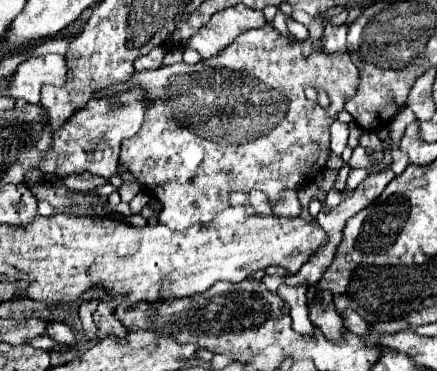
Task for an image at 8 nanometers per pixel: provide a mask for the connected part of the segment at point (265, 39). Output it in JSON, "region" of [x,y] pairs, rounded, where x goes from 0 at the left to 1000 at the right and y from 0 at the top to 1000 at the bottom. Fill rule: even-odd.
{"region":[[[611,62],[597,78],[574,78],[574,84],[556,89],[556,100],[542,100],[492,159],[469,159],[469,164],[455,164],[446,175],[405,170],[405,175],[391,175],[391,181],[364,181],[364,186],[350,186],[350,191],[309,197],[300,208],[300,224],[314,229],[314,235],[336,240],[336,261],[346,261],[346,283],[336,283],[336,326],[327,332],[327,348],[309,369],[286,375],[281,391],[277,391],[277,434],[281,434],[281,450],[314,477],[314,488],[327,499],[327,509],[346,531],[355,531],[355,536],[364,536],[373,547],[373,569],[364,580],[364,601],[382,606],[387,617],[428,617],[437,606],[478,601],[483,590],[492,590],[497,574],[506,574],[510,563],[524,558],[524,520],[533,520],[533,515],[551,515],[551,520],[570,520],[579,509],[602,515],[611,526],[616,553],[629,558],[638,547],[643,515],[657,515],[657,509],[675,509],[680,515],[689,499],[698,499],[698,493],[716,488],[721,477],[730,477],[735,461],[744,466],[744,456],[748,456],[744,439],[748,439],[748,429],[757,412],[757,402],[753,402],[753,337],[785,299],[789,278],[812,256],[812,245],[822,235],[822,191],[808,175],[808,164],[803,164],[803,154],[799,154],[794,137],[744,143],[735,132],[735,137],[716,137],[716,148],[703,148],[698,154],[693,132],[689,132],[689,116],[675,100],[643,94],[620,62]],[[698,235],[739,235],[753,251],[757,283],[748,294],[739,294],[721,272],[707,272],[698,261]]]}

